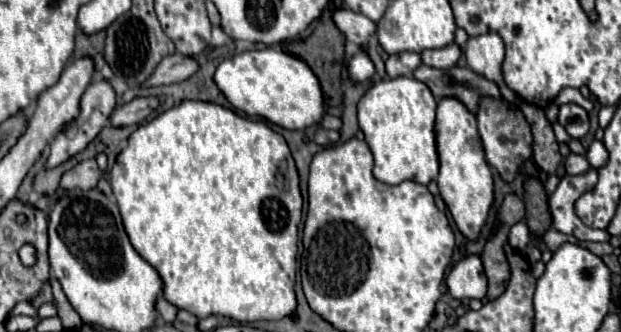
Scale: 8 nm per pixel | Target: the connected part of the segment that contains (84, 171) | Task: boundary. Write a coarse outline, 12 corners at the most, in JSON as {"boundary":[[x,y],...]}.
{"boundary":[[94,158],[62,176],[60,188],[92,190],[104,172]]}

